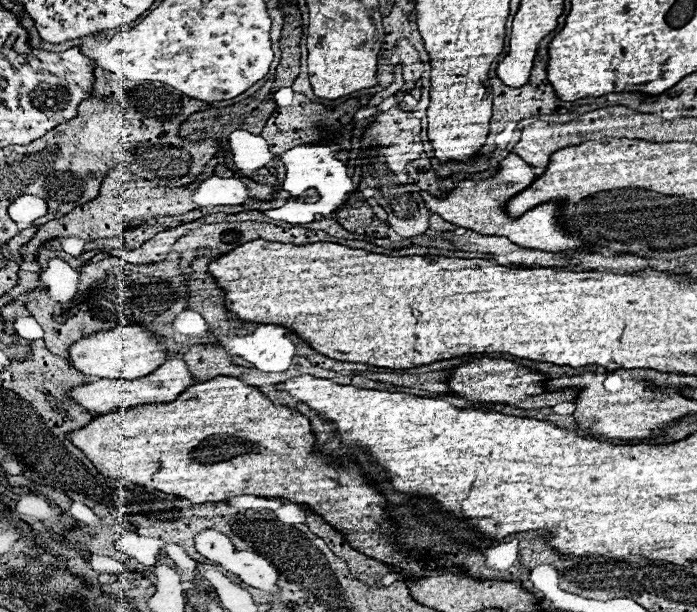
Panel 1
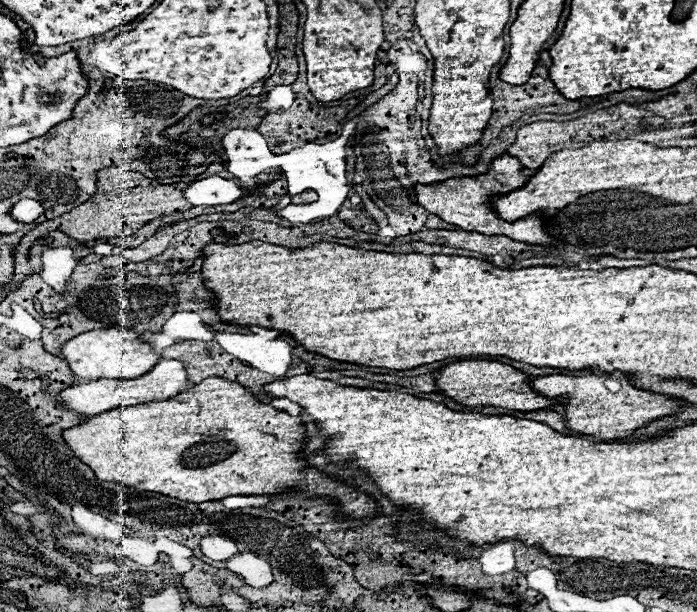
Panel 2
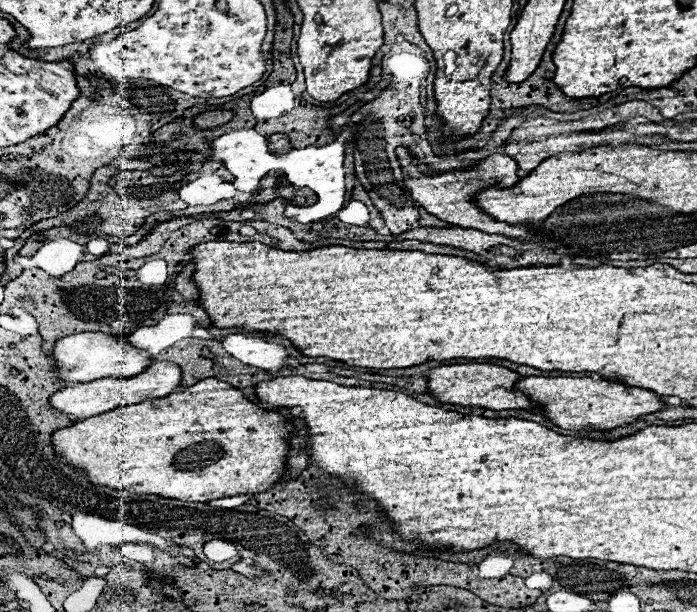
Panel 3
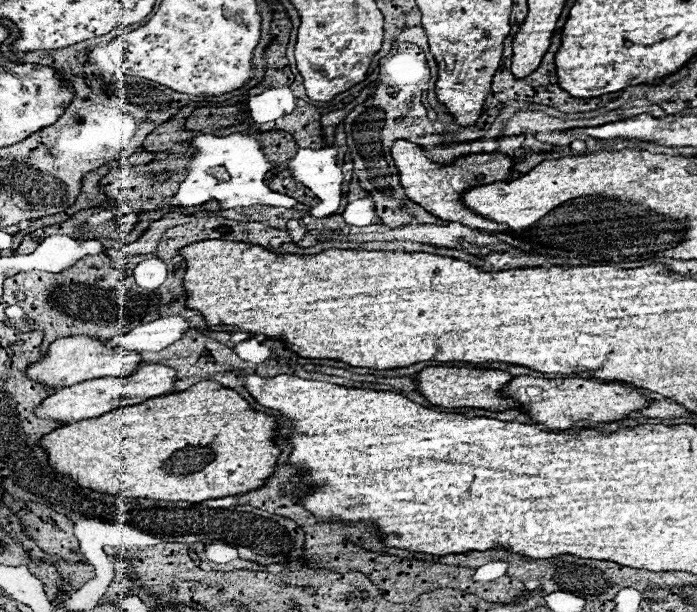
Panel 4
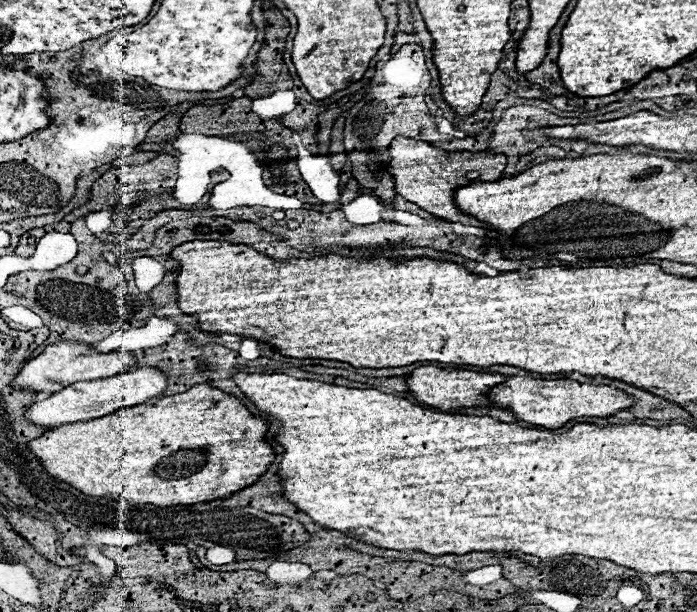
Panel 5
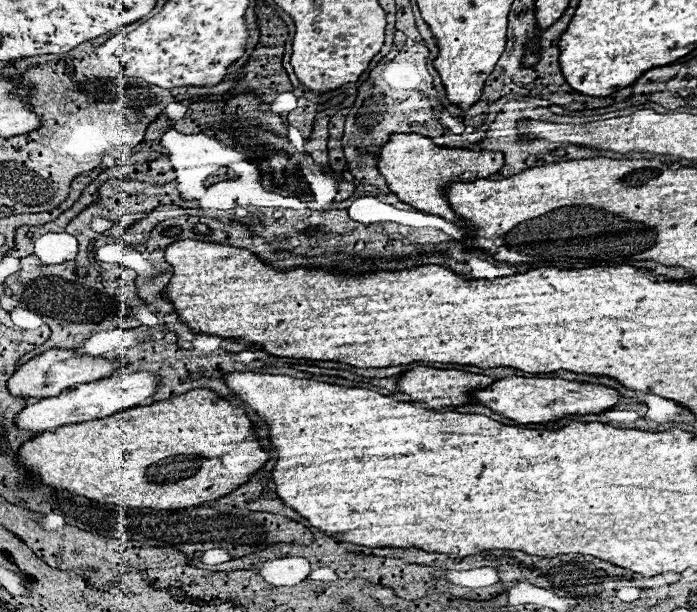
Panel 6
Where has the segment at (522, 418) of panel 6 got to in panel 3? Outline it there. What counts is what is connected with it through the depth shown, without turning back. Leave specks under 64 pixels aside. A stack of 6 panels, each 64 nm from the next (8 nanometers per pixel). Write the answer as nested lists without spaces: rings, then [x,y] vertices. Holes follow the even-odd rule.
[[[526,376],[518,382],[518,390],[524,390],[532,400],[540,404],[540,412],[558,424],[564,430],[596,430],[596,432],[608,432],[614,428],[622,428],[628,424],[638,422],[646,414],[660,412],[666,404],[662,398],[650,390],[644,388],[632,388],[626,386],[622,378],[611,381],[594,380],[594,378],[570,378],[570,376]]]

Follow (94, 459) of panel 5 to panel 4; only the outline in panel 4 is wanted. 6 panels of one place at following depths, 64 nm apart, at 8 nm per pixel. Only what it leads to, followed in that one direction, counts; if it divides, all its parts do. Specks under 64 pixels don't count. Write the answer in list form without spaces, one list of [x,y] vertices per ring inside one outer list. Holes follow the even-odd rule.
[[[202,380],[184,392],[150,398],[142,404],[122,406],[98,418],[60,426],[42,438],[42,446],[48,452],[50,466],[58,472],[70,474],[70,478],[74,478],[80,486],[108,494],[124,494],[130,498],[170,502],[184,500],[198,504],[262,488],[274,474],[282,452],[276,446],[276,436],[278,426],[274,416],[252,410],[252,406],[232,388],[214,380]]]

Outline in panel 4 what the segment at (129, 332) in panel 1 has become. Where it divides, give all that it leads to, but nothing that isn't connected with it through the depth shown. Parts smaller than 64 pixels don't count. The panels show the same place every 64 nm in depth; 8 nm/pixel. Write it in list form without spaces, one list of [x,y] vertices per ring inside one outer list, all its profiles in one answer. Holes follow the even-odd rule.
[[[78,334],[78,336],[66,336],[66,338],[54,340],[50,344],[44,360],[30,366],[28,374],[30,374],[30,378],[44,382],[52,388],[64,388],[70,384],[80,384],[80,382],[104,378],[104,376],[128,376],[128,374],[134,374],[138,370],[138,366],[142,366],[142,364],[144,364],[144,360],[138,352],[126,350],[122,346],[108,348],[104,344],[104,340],[98,340],[96,336]]]

